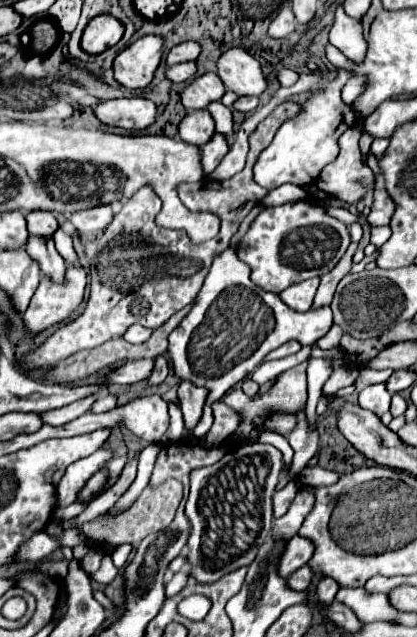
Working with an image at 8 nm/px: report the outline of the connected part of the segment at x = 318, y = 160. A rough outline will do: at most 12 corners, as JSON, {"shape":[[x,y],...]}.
{"shape":[[340,71],[278,129],[254,165],[270,191],[316,183],[356,123]]}

